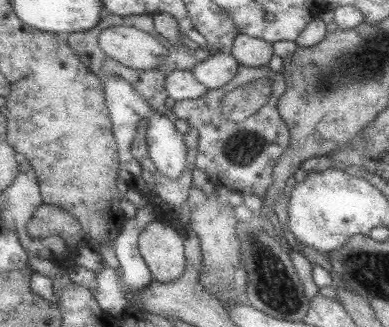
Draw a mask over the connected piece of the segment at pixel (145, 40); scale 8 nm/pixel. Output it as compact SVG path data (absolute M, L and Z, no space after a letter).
M112 26L99 32L98 46L108 58L134 70L158 67L168 50L154 36L132 26Z

